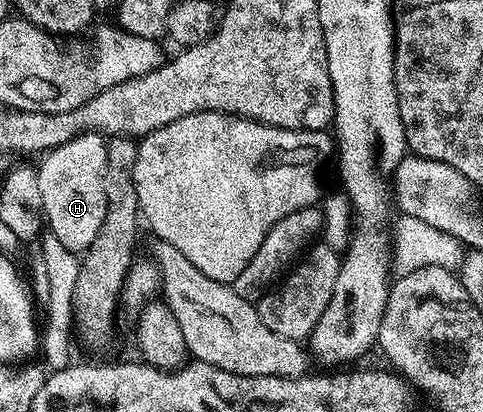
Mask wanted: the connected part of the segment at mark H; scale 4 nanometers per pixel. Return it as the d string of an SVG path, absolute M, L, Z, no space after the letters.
M79 134L69 142L58 144L52 150L47 151L39 159L36 171L36 183L40 197L38 205L42 211L43 221L47 229L62 244L66 244L71 250L83 252L88 245L98 236L98 228L102 228L102 220L106 217L106 156L108 155L108 143L103 134Z

